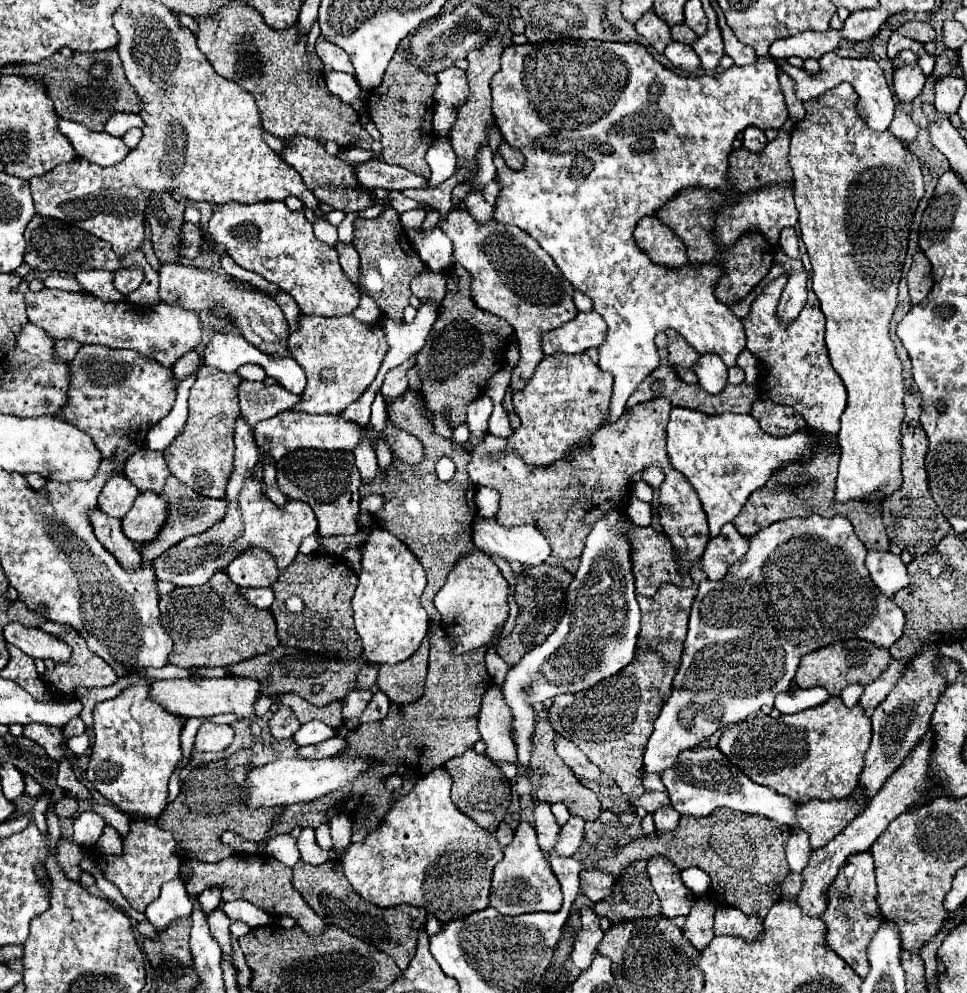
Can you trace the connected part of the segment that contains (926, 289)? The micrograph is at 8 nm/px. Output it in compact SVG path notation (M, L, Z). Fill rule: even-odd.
M921 250L913 254L913 266L911 266L909 276L907 276L907 286L909 286L911 304L919 304L921 300L925 300L933 288L931 264Z

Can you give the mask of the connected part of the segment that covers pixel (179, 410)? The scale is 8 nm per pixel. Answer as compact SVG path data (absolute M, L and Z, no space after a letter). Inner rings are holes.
M195 374L179 384L173 410L165 420L161 420L159 424L155 424L155 428L149 430L147 440L145 440L147 448L165 450L173 442L173 438L181 432L181 428L187 422L187 396L189 396L189 388L193 386L193 382L195 382Z

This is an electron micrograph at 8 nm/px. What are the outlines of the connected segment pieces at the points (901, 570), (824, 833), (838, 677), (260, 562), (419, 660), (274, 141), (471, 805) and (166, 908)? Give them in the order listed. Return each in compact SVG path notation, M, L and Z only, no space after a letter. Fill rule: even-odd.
M869 550L865 566L869 570L869 576L871 576L873 584L883 594L887 594L887 598L893 598L895 592L909 586L907 566L901 562L899 556L891 554L891 552Z
M847 798L843 800L811 800L797 806L795 826L805 830L811 838L813 848L821 848L827 844L851 818L855 818L855 810L847 806Z
M847 640L847 642L837 642L831 646L823 646L811 654L807 654L801 664L799 670L795 674L795 684L799 688L813 688L813 686L821 686L825 688L831 696L839 696L841 690L849 684L871 684L875 682L889 666L891 662L891 654L887 648L879 648L867 640Z
M247 550L247 554L235 558L225 572L229 580L241 588L271 586L279 576L275 562L271 562L271 556L263 554L263 550Z
M429 636L423 640L421 648L405 662L395 666L379 666L377 686L389 696L393 704L411 704L423 696L425 676L427 676L427 658L429 658Z
M263 132L263 140L269 144L269 148L285 162L289 164L291 168L295 168L305 186L307 188L319 188L319 186L327 186L327 184L333 184L333 186L339 186L339 188L359 188L359 182L357 182L357 176L355 176L355 168L345 164L343 160L339 160L337 156L331 156L323 150L323 144L315 138L307 138L307 136L293 136L293 138L279 138L279 136L273 136L269 132Z
M471 748L465 754L449 760L445 764L445 770L453 778L453 788L451 788L453 804L471 820L475 820L481 828L485 828L487 832L495 832L497 826L503 822L507 808L511 804L511 786L501 768L495 766L493 762L487 762L485 754L477 754Z
M175 878L161 886L159 898L147 906L145 916L157 930L165 930L175 918L189 916L191 910L193 904L183 888L183 882Z

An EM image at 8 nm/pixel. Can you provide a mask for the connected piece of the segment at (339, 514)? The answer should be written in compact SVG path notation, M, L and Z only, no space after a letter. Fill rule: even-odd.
M295 450L285 458L277 460L277 484L287 498L309 502L315 510L321 536L355 536L359 526L355 514L359 514L359 470L355 470L355 456L343 450Z

